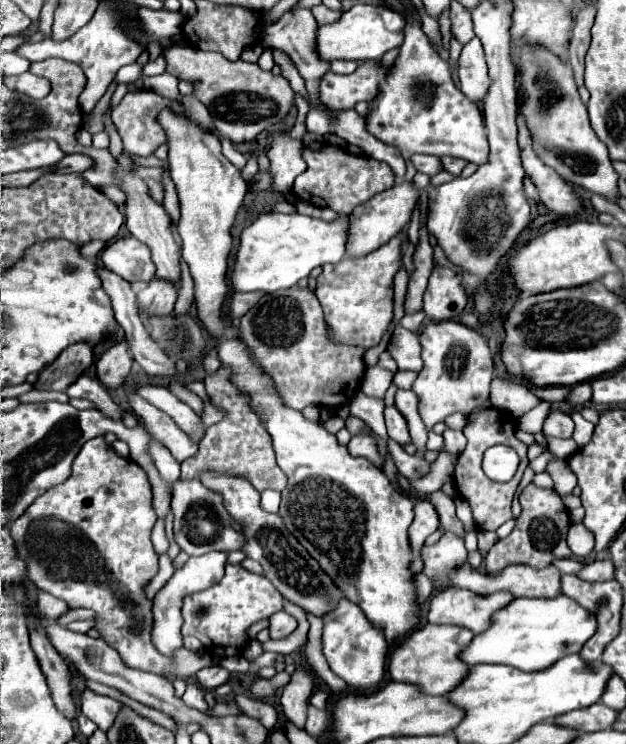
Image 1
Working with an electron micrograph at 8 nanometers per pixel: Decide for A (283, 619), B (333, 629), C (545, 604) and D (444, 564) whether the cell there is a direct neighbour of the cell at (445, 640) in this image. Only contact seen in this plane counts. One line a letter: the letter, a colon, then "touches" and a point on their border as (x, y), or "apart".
A: apart
B: touches (387, 658)
C: touches (463, 649)
D: apart

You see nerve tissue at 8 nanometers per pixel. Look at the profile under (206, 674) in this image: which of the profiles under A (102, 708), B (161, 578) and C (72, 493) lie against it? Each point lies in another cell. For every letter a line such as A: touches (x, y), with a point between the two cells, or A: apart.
A: apart
B: apart
C: touches (204, 667)

